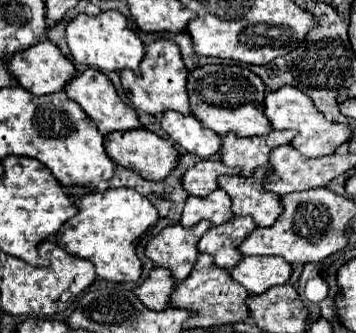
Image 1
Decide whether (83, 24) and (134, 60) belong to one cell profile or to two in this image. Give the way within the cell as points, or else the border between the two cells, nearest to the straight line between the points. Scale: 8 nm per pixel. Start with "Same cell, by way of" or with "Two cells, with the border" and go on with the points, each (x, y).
Same cell, by way of (108, 47), (136, 55)

